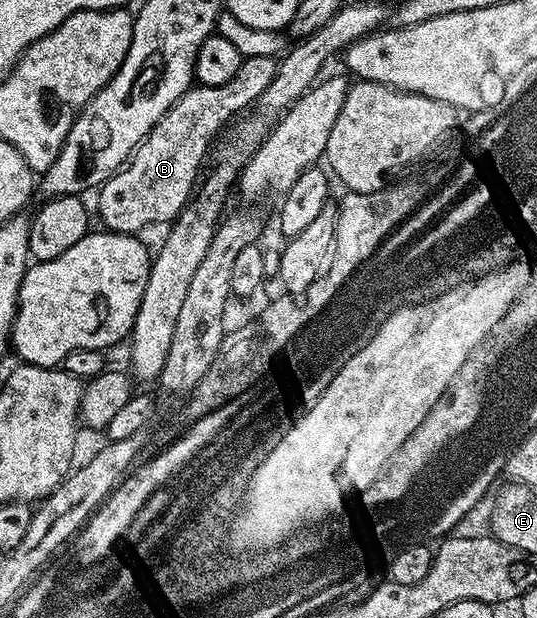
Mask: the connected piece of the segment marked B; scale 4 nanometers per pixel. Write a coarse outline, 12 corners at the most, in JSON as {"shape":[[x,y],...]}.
{"shape":[[278,60],[194,85],[96,192],[102,224],[172,224]]}

